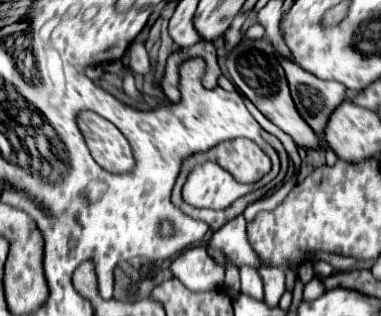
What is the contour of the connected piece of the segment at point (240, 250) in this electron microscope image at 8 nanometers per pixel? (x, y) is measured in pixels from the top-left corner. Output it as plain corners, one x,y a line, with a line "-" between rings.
243,215
231,219
219,231
215,231
213,237
209,239
209,245
213,249
225,251
229,261
233,261
237,267
241,267
241,265
257,267
257,255
253,253
249,241
247,241
247,235
245,235
245,217

